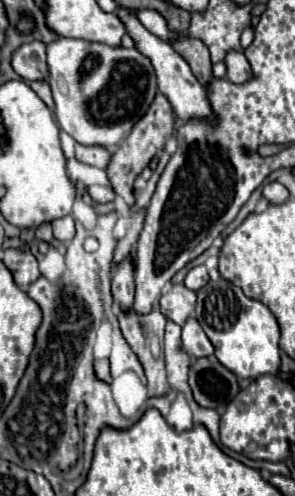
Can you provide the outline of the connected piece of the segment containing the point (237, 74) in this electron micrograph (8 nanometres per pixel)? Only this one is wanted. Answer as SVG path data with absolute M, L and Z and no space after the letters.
M235 50L227 52L225 66L227 66L227 80L231 80L235 84L243 84L251 78L251 66L243 52L235 52Z

